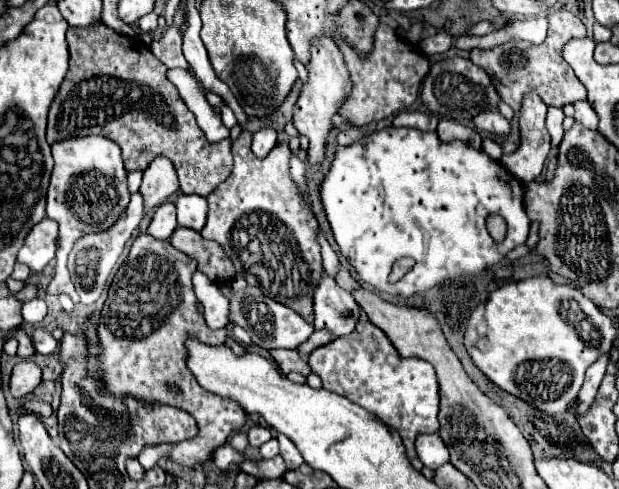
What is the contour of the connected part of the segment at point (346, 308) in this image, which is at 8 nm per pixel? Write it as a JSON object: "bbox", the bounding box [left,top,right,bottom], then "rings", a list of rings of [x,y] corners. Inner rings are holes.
{"bbox":[315,273,361,337],"rings":[[[327,273],[315,293],[315,327],[329,329],[335,337],[355,331],[361,307],[351,293],[343,291]]]}

